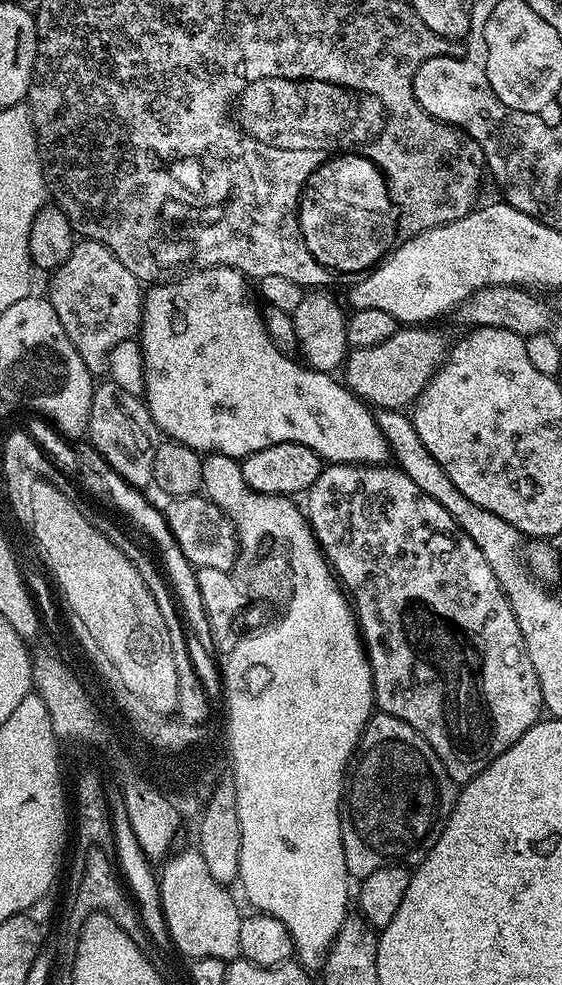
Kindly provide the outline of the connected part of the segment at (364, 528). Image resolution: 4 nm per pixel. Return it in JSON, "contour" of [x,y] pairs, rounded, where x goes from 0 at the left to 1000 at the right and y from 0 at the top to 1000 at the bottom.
{"contour":[[[584,471],[571,474],[559,493],[552,493],[544,501],[544,523],[555,534],[555,541],[569,552],[569,559],[577,561],[584,573],[605,591],[607,597],[619,602],[626,611],[626,619],[633,622],[633,632],[641,636],[641,648],[648,652],[648,661],[655,664],[655,675],[662,681],[662,709],[674,722],[694,725],[744,741],[751,749],[779,765],[786,778],[810,792],[813,797],[824,798],[842,792],[879,770],[886,770],[915,753],[936,745],[936,741],[948,739],[963,730],[970,722],[964,701],[957,696],[957,688],[950,684],[950,676],[940,667],[936,652],[929,640],[918,630],[915,619],[890,597],[886,587],[879,587],[879,579],[872,579],[872,571],[858,566],[858,558],[836,550],[836,546],[794,522],[794,514],[779,514],[758,497],[749,497],[721,479],[703,473],[664,473],[660,471]]]}

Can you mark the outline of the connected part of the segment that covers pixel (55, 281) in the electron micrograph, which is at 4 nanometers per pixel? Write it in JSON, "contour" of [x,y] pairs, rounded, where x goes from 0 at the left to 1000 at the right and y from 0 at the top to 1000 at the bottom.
{"contour":[[[153,243],[128,251],[125,262],[96,273],[84,284],[82,304],[96,311],[117,343],[132,347],[132,355],[139,355],[146,368],[165,380],[183,379],[192,373],[196,355],[247,338],[256,307],[253,285],[231,278],[189,250]]]}

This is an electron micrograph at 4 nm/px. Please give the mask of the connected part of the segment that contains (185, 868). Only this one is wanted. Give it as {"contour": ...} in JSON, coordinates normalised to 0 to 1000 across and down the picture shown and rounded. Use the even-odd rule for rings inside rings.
{"contour":[[[347,860],[301,868],[283,882],[286,924],[311,965],[342,975],[388,973],[411,977],[427,971],[423,944],[431,925],[407,903],[390,897],[367,879],[367,871]]]}

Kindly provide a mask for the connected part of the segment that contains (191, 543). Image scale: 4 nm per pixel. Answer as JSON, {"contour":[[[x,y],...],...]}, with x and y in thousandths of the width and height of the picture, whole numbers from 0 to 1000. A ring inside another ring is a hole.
{"contour":[[[317,504],[297,509],[295,523],[302,538],[315,548],[324,562],[331,564],[345,578],[374,576],[379,579],[407,581],[418,576],[423,563],[423,545],[420,534],[386,512],[368,504]]]}

